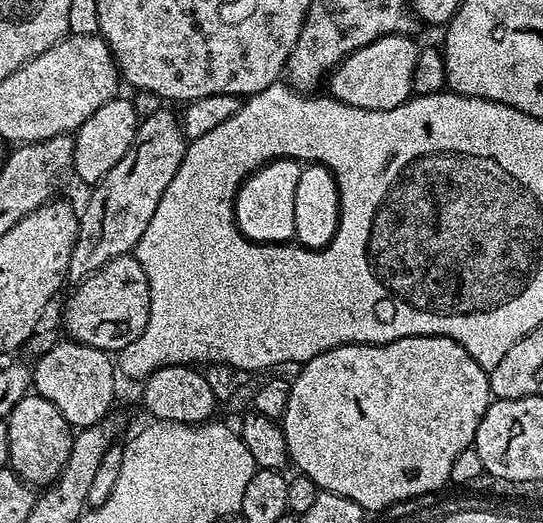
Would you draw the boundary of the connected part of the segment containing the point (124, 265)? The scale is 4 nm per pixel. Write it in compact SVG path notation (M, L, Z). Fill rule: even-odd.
M135 254L114 257L102 269L71 288L72 296L64 303L64 327L69 340L85 343L99 351L119 353L146 329L150 317L150 285Z

